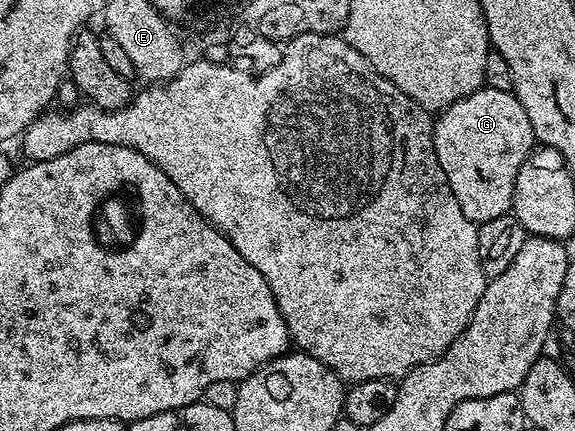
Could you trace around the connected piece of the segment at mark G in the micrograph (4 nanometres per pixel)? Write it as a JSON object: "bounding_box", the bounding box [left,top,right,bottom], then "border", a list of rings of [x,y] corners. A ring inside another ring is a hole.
{"bounding_box":[434,87,535,225],"border":[[[482,87],[462,98],[461,101],[440,112],[434,120],[434,151],[445,171],[453,195],[465,217],[476,225],[510,212],[513,189],[521,165],[534,150],[535,134],[529,122],[529,115],[514,92]]]}

